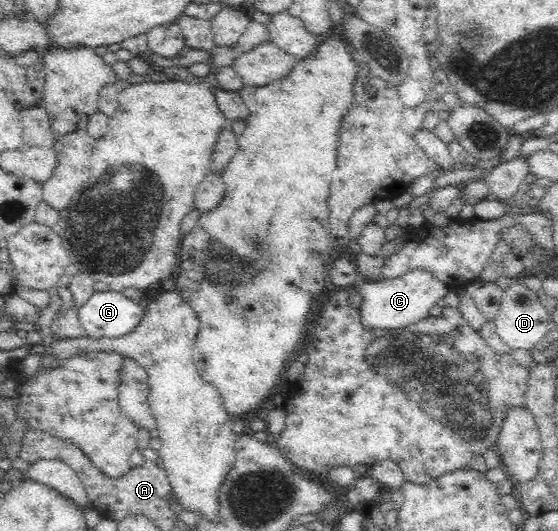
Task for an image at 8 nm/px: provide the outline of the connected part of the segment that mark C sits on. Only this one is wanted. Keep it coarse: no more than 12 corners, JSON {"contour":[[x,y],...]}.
{"contour":[[430,271],[359,279],[361,324],[414,325],[450,289]]}

